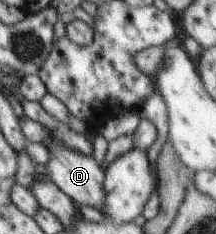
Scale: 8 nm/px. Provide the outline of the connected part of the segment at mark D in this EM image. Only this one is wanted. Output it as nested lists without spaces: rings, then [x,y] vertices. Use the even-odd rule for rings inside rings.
[[[52,135],[52,142],[46,146],[51,153],[46,165],[46,178],[51,180],[66,196],[79,206],[87,206],[102,211],[104,207],[104,170],[95,162],[93,156],[84,156],[70,150]]]

